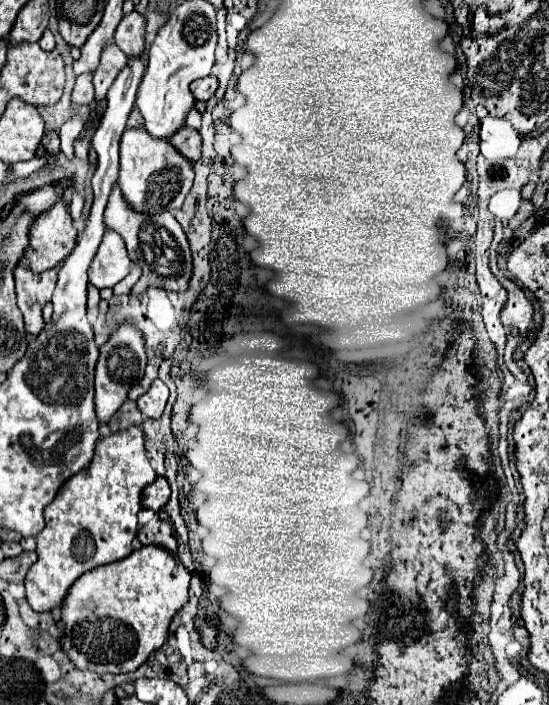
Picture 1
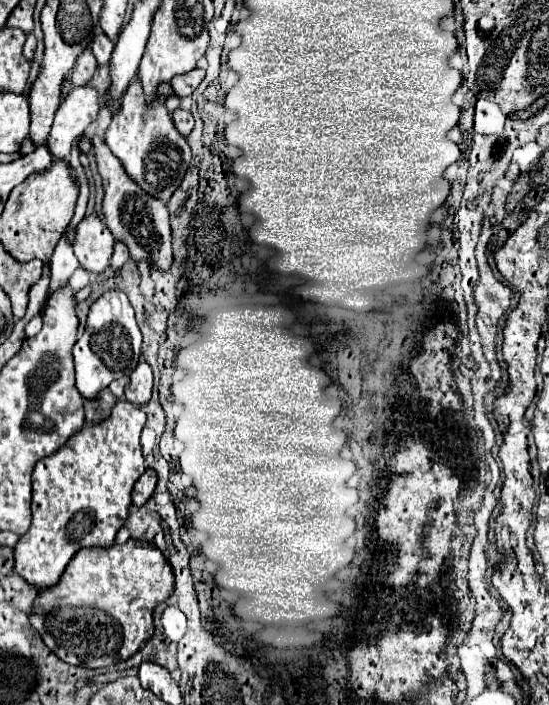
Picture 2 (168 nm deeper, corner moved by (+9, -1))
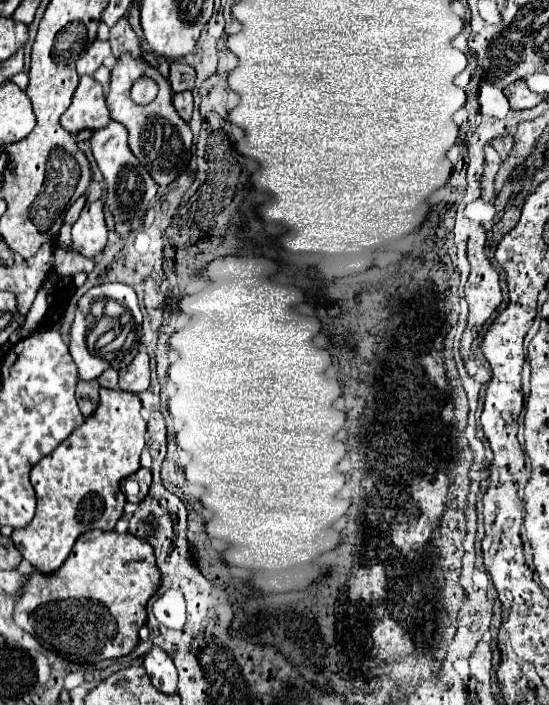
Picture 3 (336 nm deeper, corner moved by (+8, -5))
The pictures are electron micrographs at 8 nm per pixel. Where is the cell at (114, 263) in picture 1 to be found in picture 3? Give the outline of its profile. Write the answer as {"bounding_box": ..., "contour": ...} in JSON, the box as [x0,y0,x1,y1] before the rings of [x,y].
{"bounding_box":[72,201,108,259],"contour":[[[94,201],[86,203],[80,219],[72,225],[72,247],[80,255],[88,259],[98,259],[106,247],[108,239],[108,229],[104,223],[104,213],[102,213],[104,203]]]}

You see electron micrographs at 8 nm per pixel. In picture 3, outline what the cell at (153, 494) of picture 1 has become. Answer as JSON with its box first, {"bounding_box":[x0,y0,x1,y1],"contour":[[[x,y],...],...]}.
{"bounding_box":[130,469,152,503],"contour":[[[140,469],[140,471],[136,471],[134,475],[132,475],[132,479],[140,485],[140,493],[136,495],[136,497],[130,497],[130,501],[132,503],[140,503],[146,495],[148,495],[148,489],[150,489],[150,483],[152,483],[152,473],[150,473],[150,469]]]}

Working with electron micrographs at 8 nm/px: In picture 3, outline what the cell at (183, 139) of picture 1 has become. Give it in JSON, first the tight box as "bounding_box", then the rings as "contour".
{"bounding_box":[174,93,192,121],"contour":[[[176,93],[174,107],[184,121],[190,121],[192,119],[192,93]]]}

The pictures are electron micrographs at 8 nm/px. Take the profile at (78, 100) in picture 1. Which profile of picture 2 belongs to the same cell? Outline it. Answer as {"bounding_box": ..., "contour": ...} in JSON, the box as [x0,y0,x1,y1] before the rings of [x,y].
{"bounding_box":[71,47,97,85],"contour":[[[87,47],[79,57],[77,57],[77,63],[73,67],[73,73],[71,73],[71,81],[73,85],[87,85],[93,77],[97,69],[97,59],[93,55],[93,51]]]}

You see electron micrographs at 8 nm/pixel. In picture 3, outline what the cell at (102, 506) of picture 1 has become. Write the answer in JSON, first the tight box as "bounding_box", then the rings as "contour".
{"bounding_box":[12,389,146,575],"contour":[[[102,389],[96,413],[32,467],[30,481],[38,499],[36,515],[28,527],[12,533],[12,541],[22,557],[42,575],[52,575],[60,569],[84,531],[114,531],[126,505],[120,483],[140,469],[140,453],[146,443],[146,423],[140,411],[138,395]]]}

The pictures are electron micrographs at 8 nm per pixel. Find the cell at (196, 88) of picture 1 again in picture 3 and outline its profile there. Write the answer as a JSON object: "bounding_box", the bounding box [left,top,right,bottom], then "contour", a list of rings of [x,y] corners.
{"bounding_box":[170,61,196,93],"contour":[[[174,61],[170,65],[170,85],[174,93],[182,93],[182,91],[192,91],[194,83],[196,83],[196,71],[190,65],[184,65],[180,61]]]}

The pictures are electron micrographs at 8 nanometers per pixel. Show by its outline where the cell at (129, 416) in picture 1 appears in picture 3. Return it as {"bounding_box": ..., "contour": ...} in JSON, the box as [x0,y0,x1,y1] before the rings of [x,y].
{"bounding_box":[76,381,100,417],"contour":[[[78,381],[78,387],[76,387],[76,401],[78,401],[78,407],[82,411],[84,417],[90,417],[92,411],[98,409],[98,403],[100,403],[100,383],[98,381]]]}

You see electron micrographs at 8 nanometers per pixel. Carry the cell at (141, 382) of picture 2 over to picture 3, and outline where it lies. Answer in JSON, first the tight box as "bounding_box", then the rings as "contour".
{"bounding_box":[120,351,150,393],"contour":[[[142,351],[136,355],[132,365],[122,369],[120,375],[120,389],[122,391],[132,391],[132,393],[142,393],[150,387],[150,367],[148,367],[148,355]]]}

